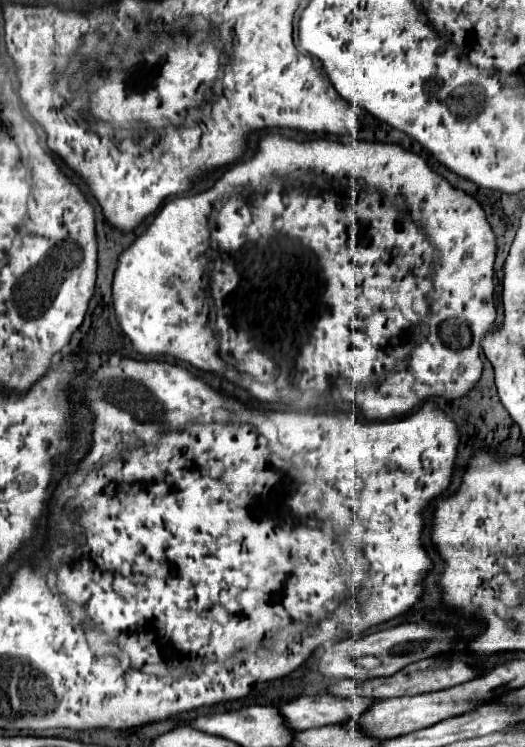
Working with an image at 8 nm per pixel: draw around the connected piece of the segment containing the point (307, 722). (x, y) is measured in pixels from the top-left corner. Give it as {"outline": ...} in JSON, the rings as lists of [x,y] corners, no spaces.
{"outline":[[[326,693],[290,701],[280,707],[280,713],[290,729],[304,731],[344,723],[344,719],[356,719],[356,715],[362,715],[372,703],[372,699],[336,699],[336,695]]]}

